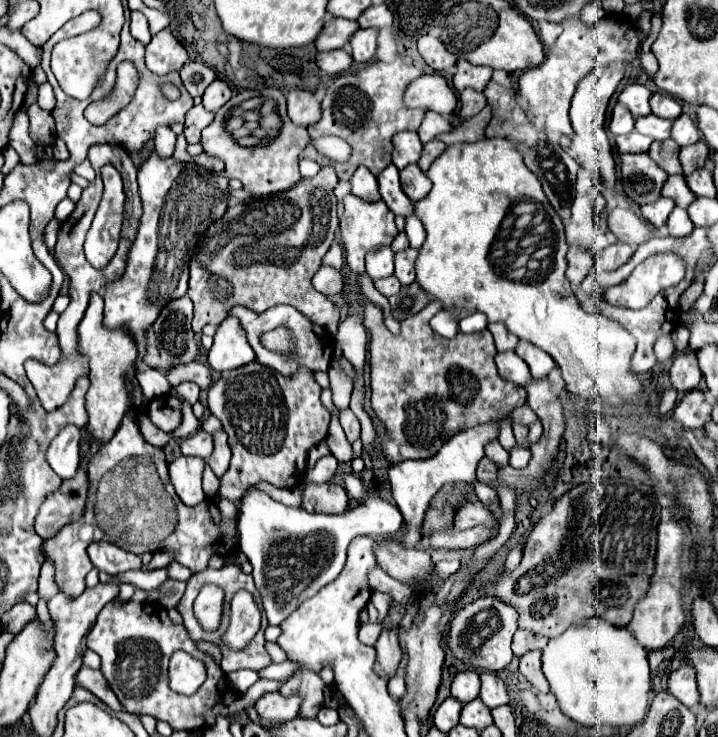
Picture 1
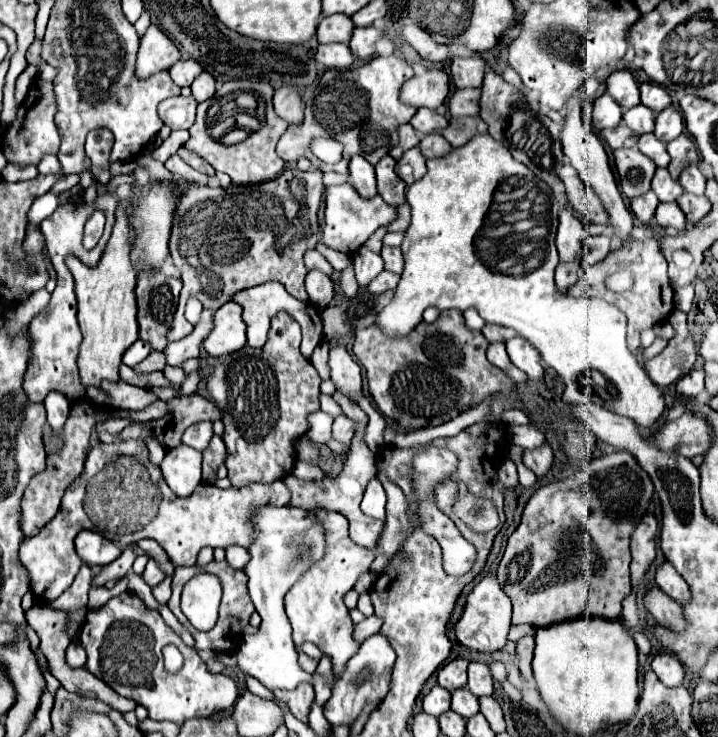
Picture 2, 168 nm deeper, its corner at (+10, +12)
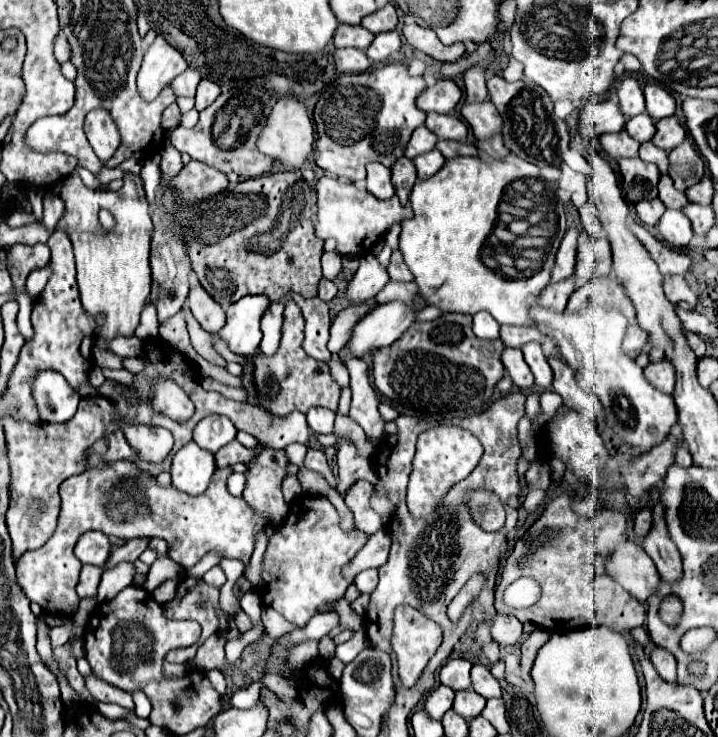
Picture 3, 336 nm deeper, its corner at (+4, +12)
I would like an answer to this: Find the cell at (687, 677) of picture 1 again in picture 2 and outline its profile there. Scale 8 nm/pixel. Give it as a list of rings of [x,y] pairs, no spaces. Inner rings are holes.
[[[660,654],[652,660],[652,670],[656,672],[658,680],[666,686],[680,686],[684,682],[684,666],[672,654]]]

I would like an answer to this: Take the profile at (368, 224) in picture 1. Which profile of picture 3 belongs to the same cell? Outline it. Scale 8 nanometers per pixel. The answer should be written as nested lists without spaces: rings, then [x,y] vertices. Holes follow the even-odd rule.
[[[320,178],[316,184],[316,236],[322,240],[334,238],[338,242],[336,250],[342,256],[360,256],[370,252],[374,242],[394,224],[404,220],[404,206],[396,196],[388,200],[378,200],[366,190],[358,190],[354,184],[342,184],[334,178]]]

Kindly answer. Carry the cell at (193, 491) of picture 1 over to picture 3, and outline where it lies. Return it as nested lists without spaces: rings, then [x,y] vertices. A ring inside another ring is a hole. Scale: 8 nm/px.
[[[188,442],[172,458],[172,484],[178,490],[198,496],[208,488],[214,470],[214,456],[196,442]]]

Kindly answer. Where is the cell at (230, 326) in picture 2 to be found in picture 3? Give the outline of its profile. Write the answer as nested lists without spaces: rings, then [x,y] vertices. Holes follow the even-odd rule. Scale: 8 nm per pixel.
[[[262,294],[244,296],[238,302],[230,304],[226,310],[226,326],[218,332],[218,336],[228,344],[234,354],[252,356],[262,340],[260,318],[264,308],[268,308],[270,300]]]

